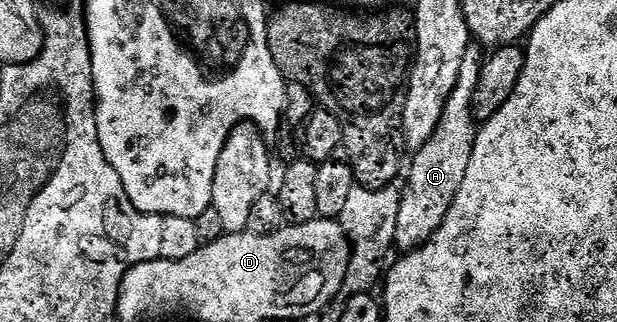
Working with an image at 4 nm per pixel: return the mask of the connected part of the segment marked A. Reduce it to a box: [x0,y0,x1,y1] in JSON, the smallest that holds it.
[395,45,484,252]

